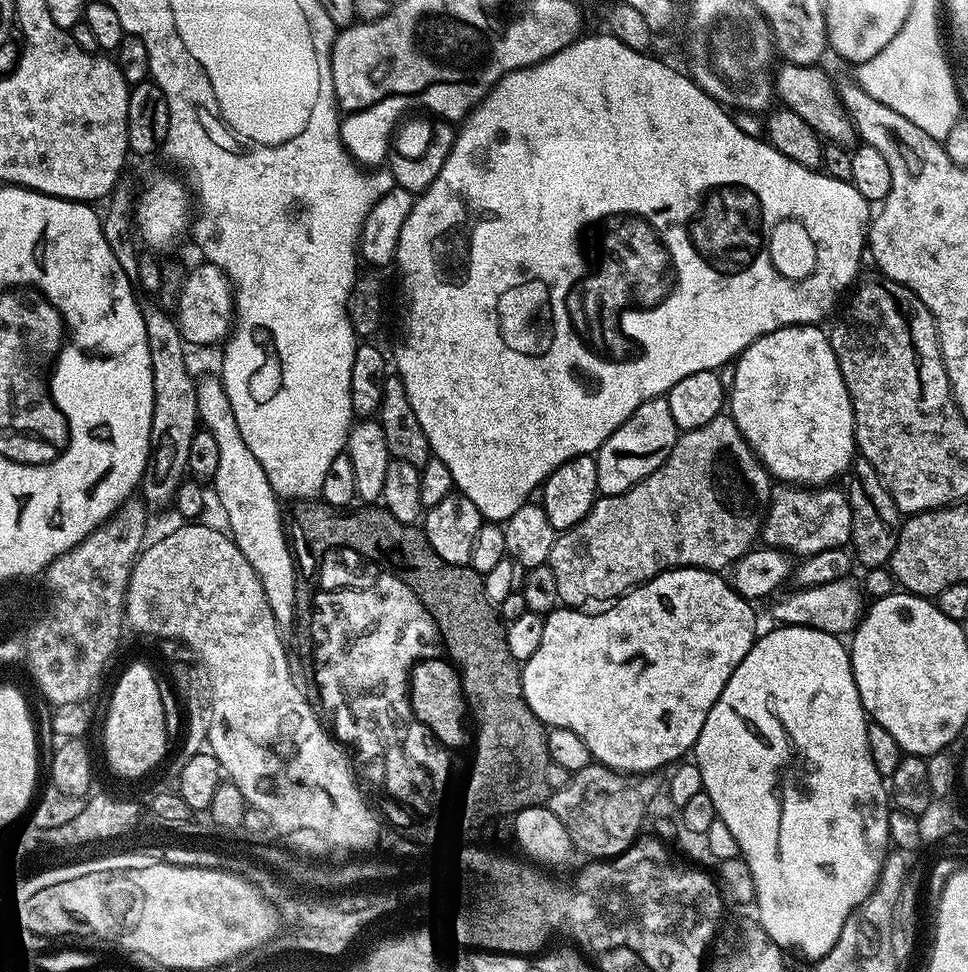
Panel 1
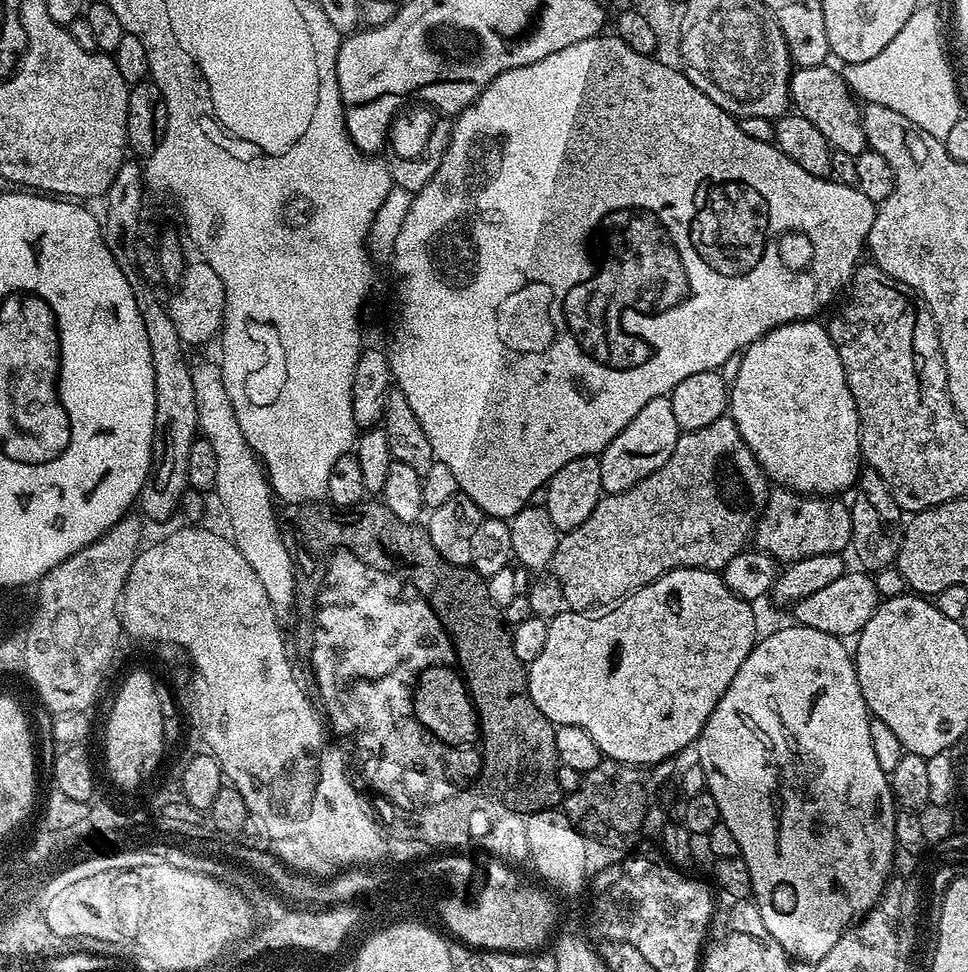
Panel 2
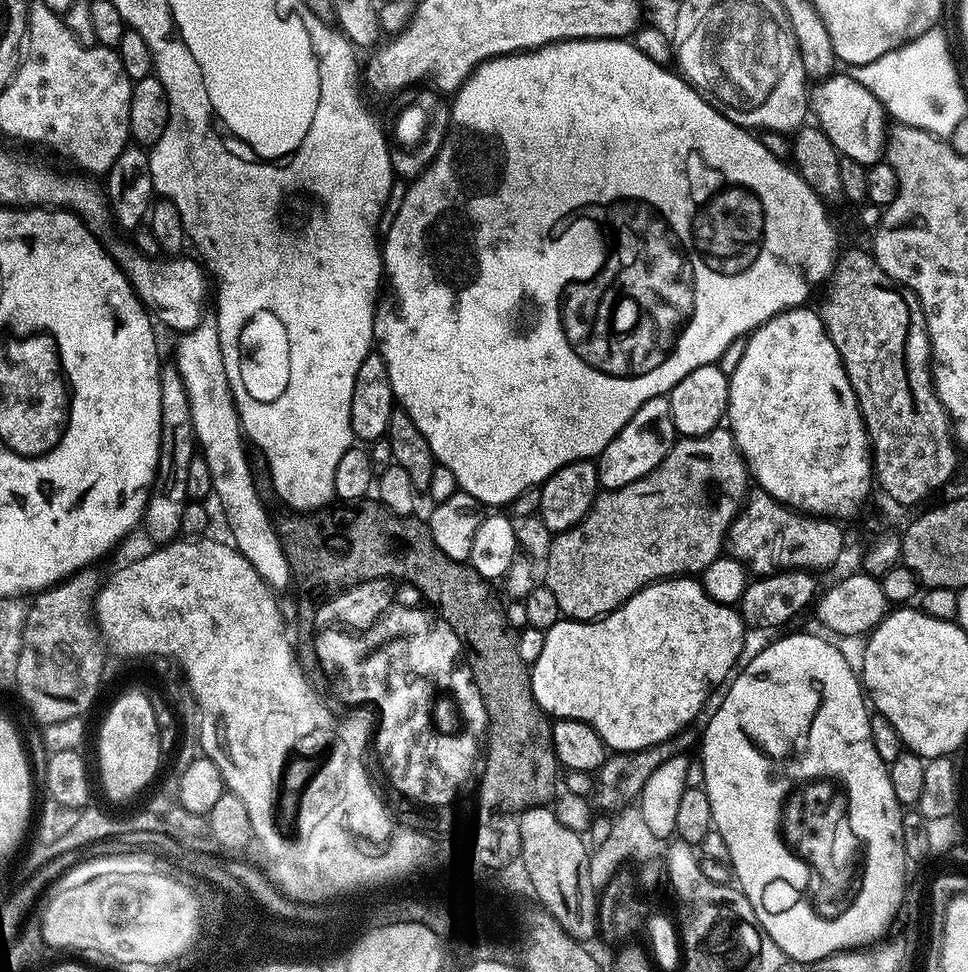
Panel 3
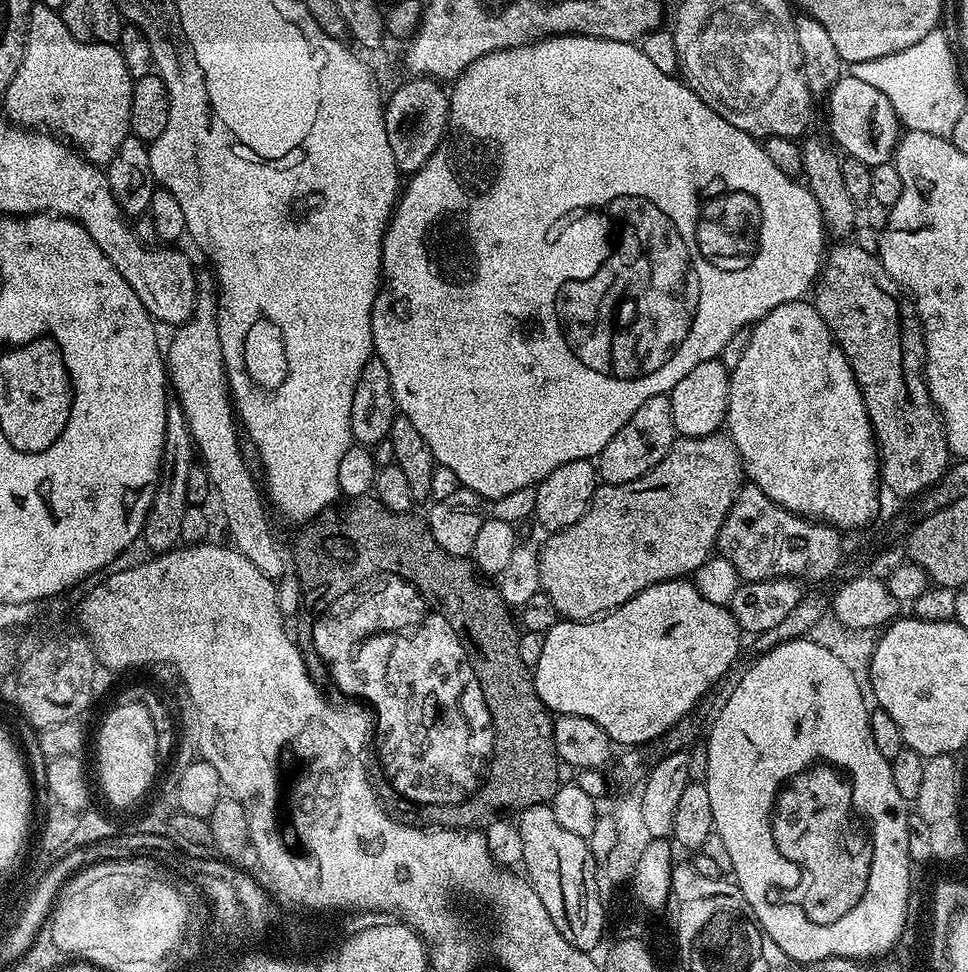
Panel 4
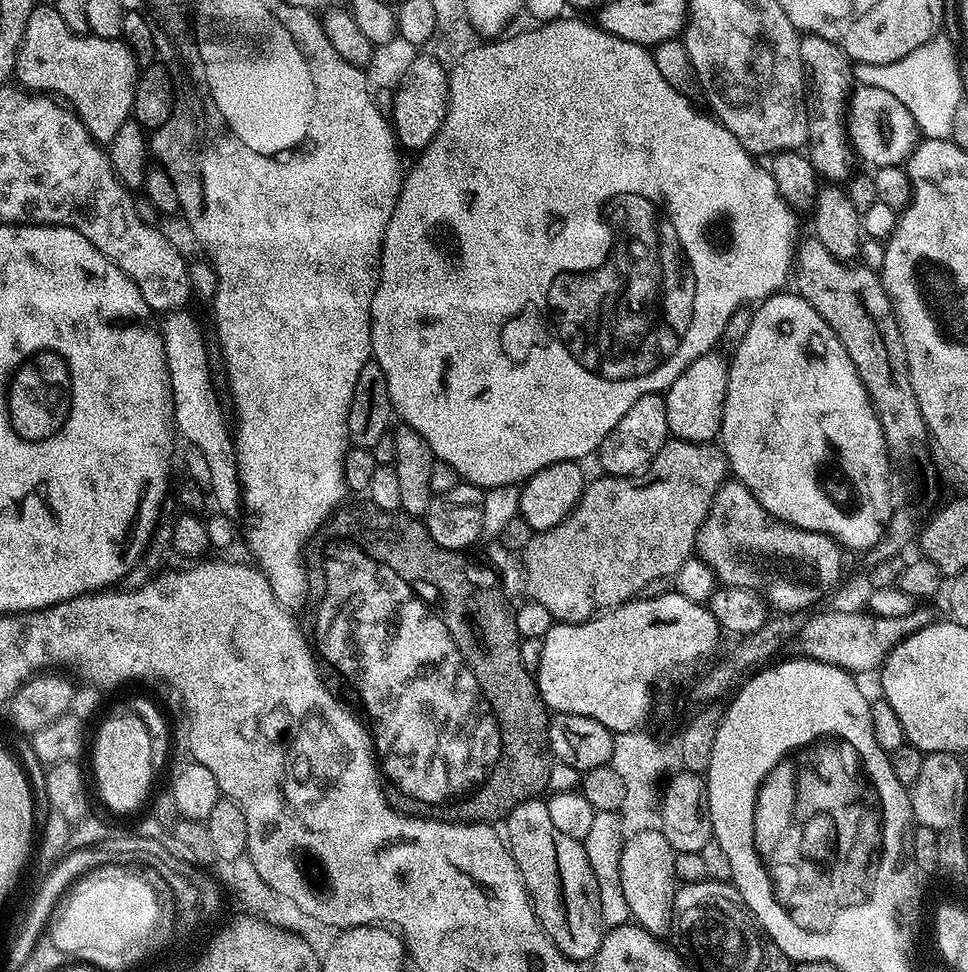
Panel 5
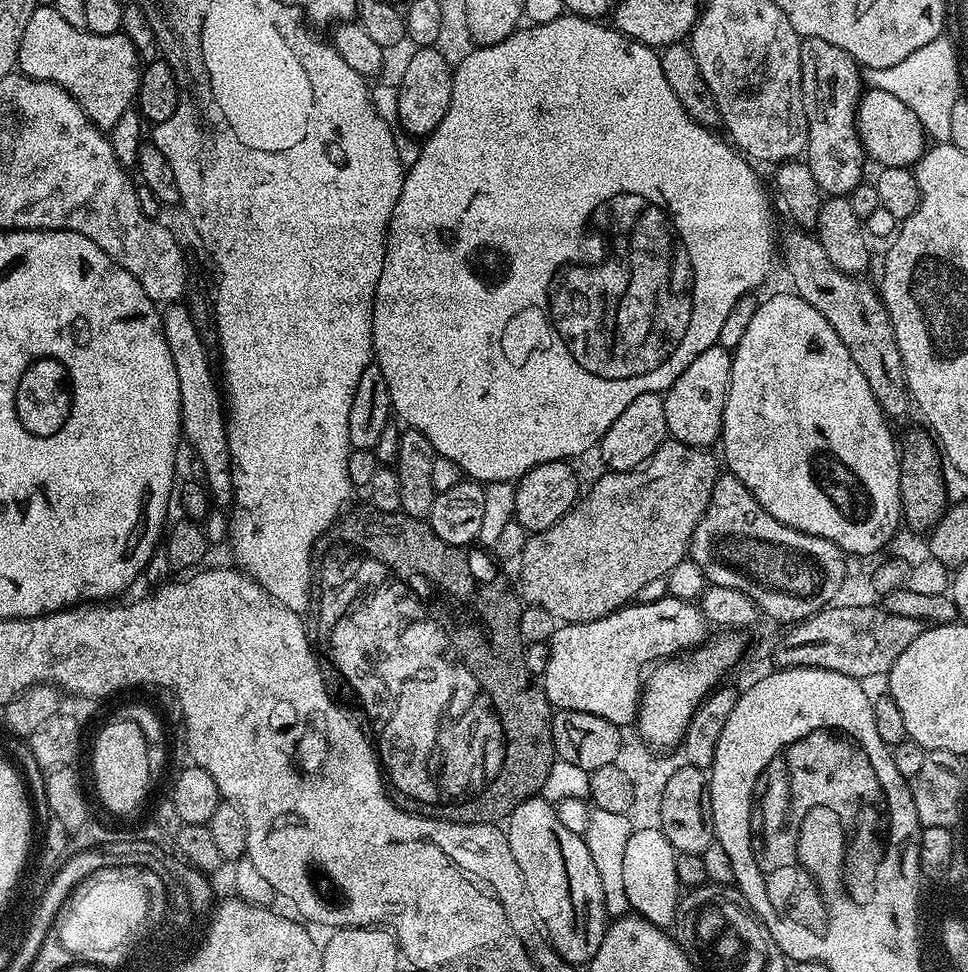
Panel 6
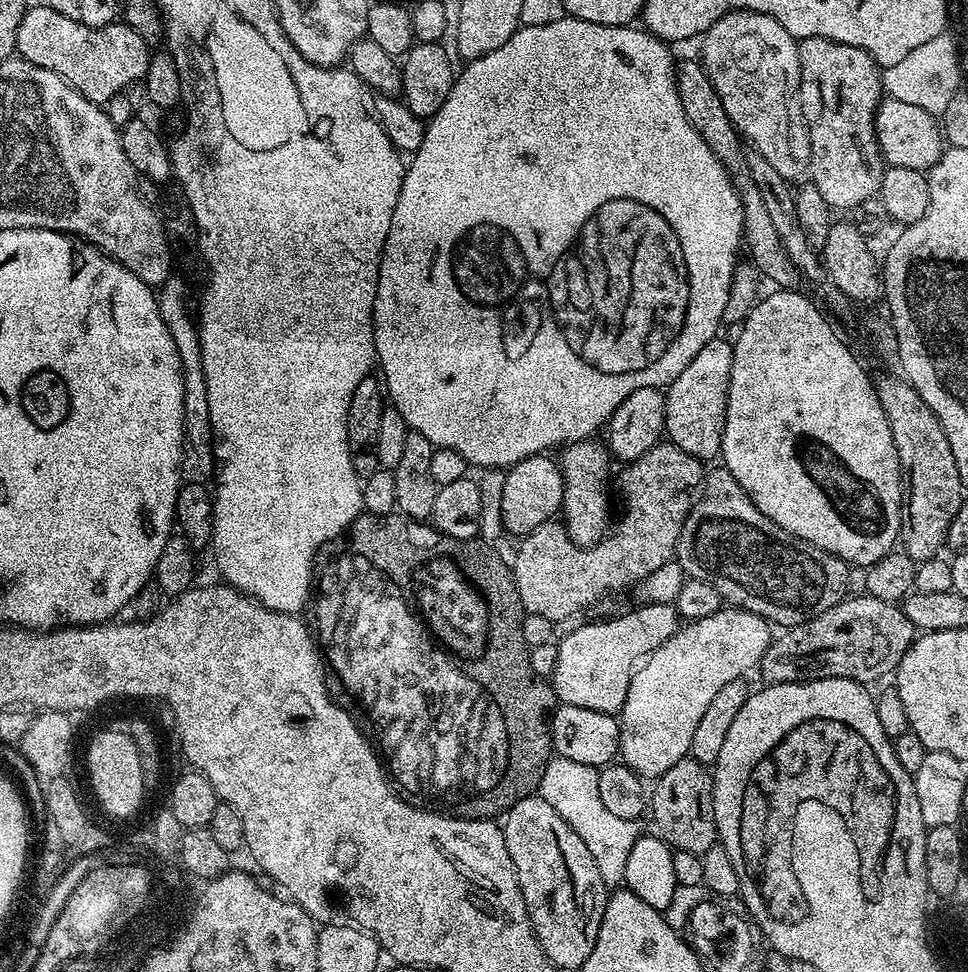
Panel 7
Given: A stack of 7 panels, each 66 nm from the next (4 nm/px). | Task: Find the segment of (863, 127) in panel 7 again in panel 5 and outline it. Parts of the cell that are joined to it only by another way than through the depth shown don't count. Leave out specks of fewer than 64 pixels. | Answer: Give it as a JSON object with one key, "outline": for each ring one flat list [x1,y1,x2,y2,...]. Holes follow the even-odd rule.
{"outline":[[811,34,801,35,800,53,804,63,808,102,807,158,819,175,827,181,847,181,854,172,854,167,852,168,854,153,848,142,846,127,846,101,850,96,850,61,838,45]]}

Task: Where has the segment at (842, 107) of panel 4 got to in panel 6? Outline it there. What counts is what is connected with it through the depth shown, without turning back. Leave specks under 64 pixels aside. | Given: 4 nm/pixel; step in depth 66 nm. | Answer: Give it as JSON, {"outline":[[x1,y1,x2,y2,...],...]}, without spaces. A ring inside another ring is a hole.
{"outline":[[868,88,861,95,860,105,856,107,856,128,860,132,860,142,869,157,877,160,877,165,885,168,907,168,915,165,916,161,926,151,926,133,923,125,906,106,894,98,894,94,886,94,886,90]]}

